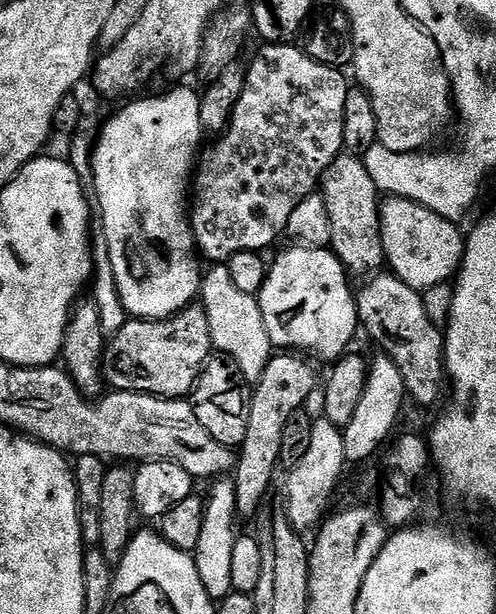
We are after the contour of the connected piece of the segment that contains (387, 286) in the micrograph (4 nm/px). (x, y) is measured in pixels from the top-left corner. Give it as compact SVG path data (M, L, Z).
M380 272L371 279L364 291L359 291L356 299L356 312L361 327L368 329L368 334L376 342L388 342L383 351L396 362L398 371L405 379L407 397L420 406L432 406L446 390L446 367L444 364L444 339L441 327L426 314L424 295L402 281L393 272Z

